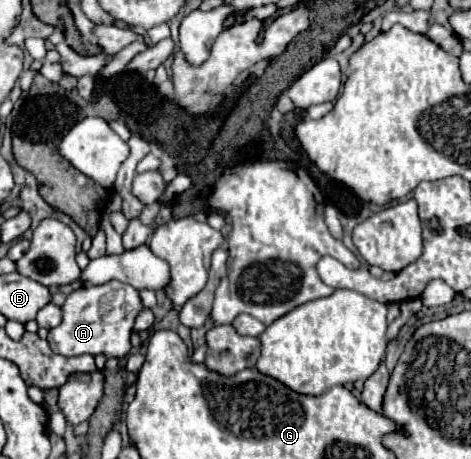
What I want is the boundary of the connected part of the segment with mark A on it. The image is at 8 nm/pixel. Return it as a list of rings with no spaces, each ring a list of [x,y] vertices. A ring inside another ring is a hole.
[[[107,282],[101,286],[81,286],[67,294],[61,306],[63,318],[57,328],[49,330],[49,346],[61,356],[81,356],[81,354],[103,354],[105,358],[123,358],[131,350],[131,330],[135,316],[141,312],[143,304],[139,292],[129,284]]]

